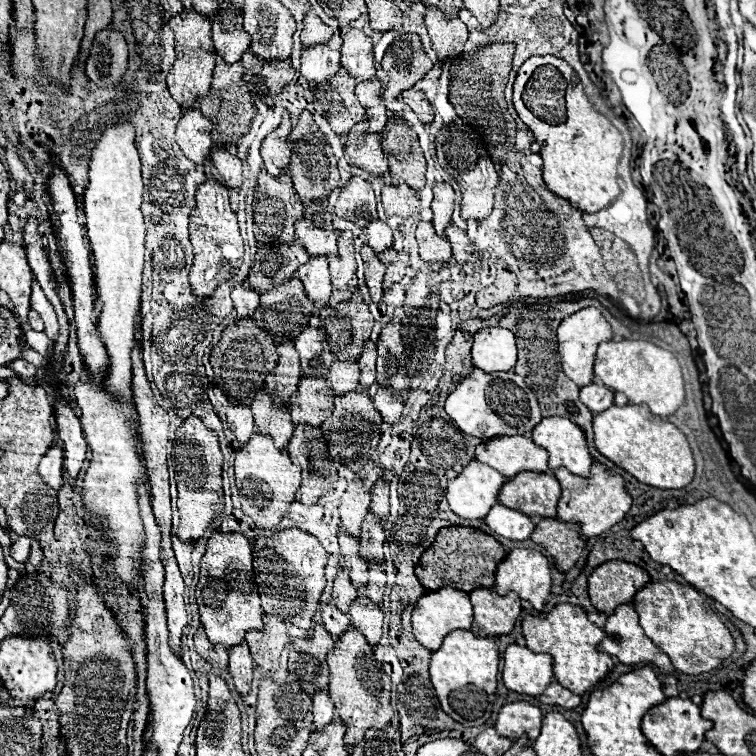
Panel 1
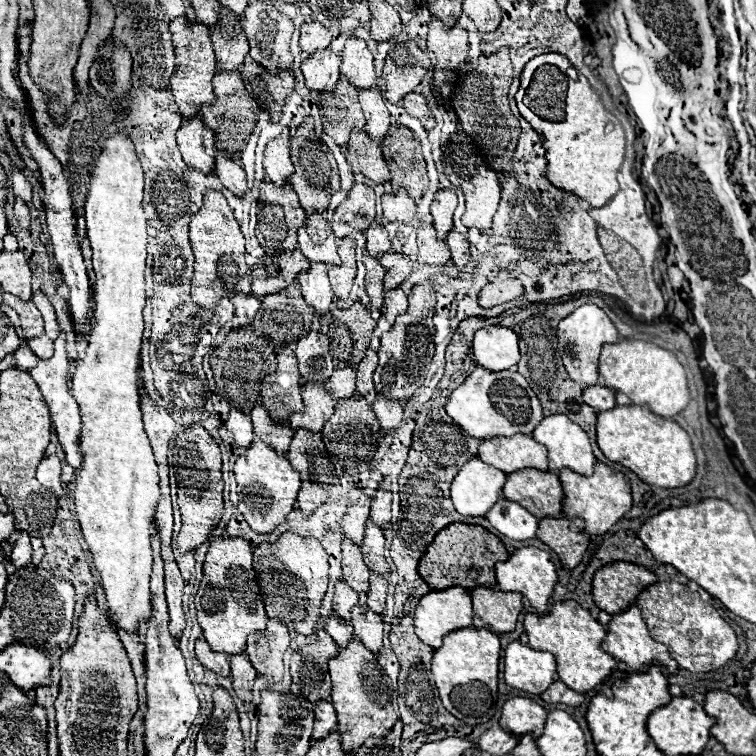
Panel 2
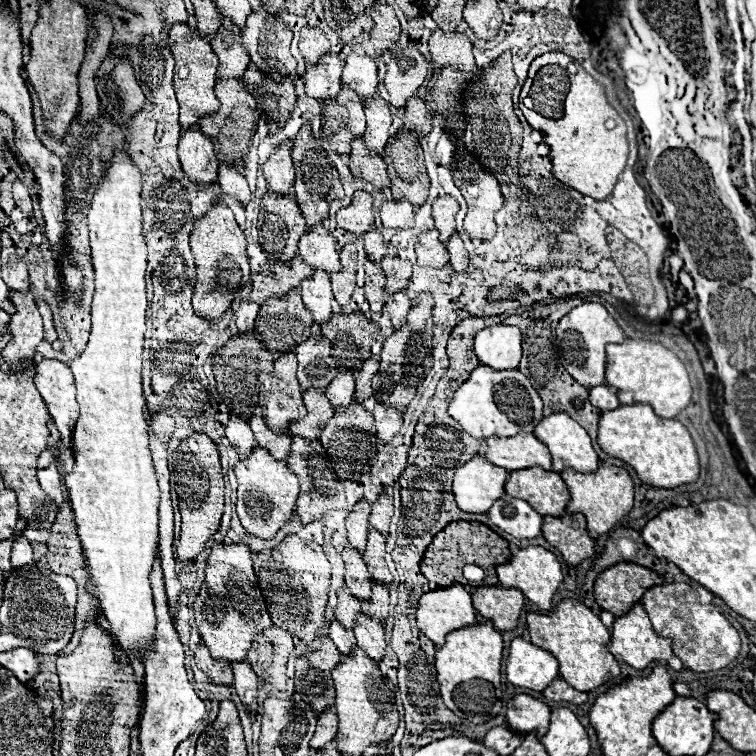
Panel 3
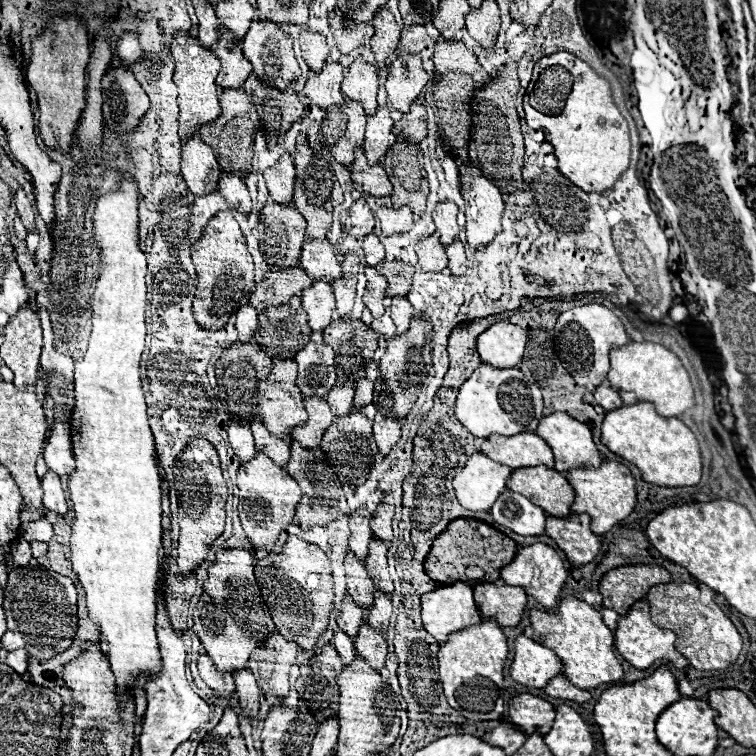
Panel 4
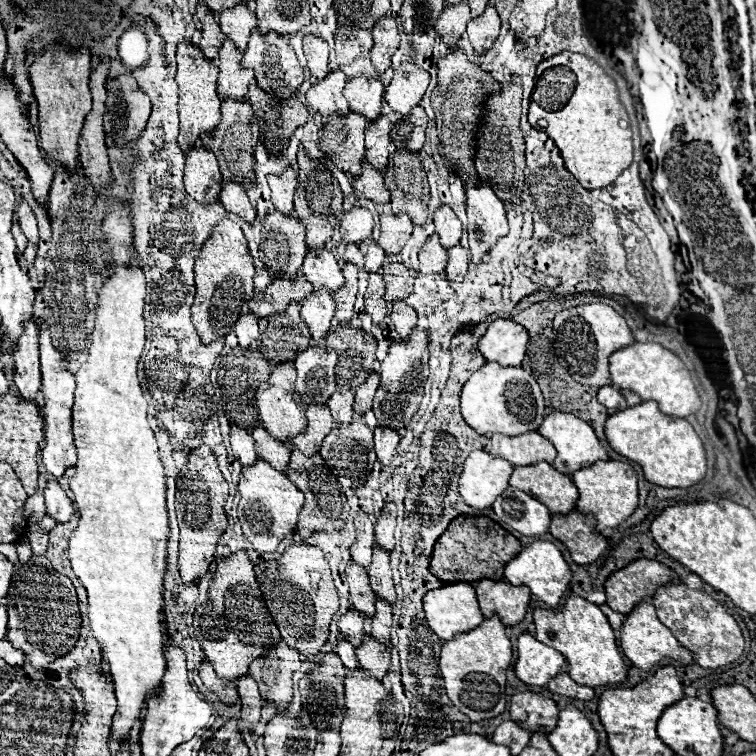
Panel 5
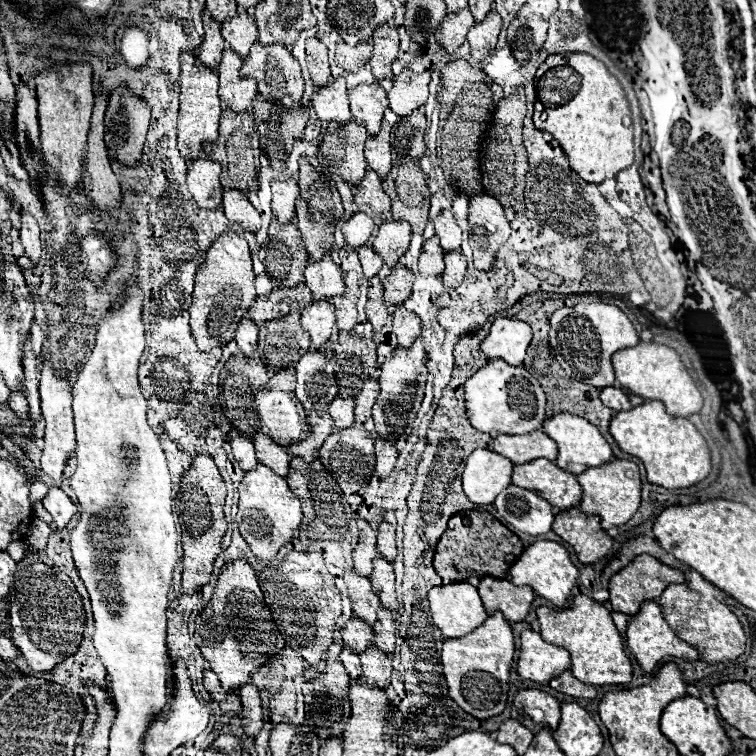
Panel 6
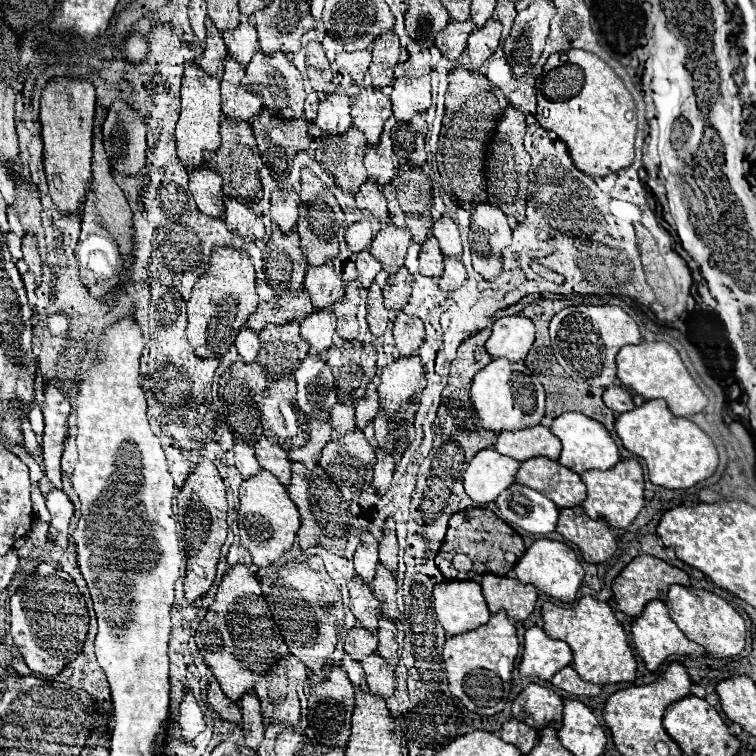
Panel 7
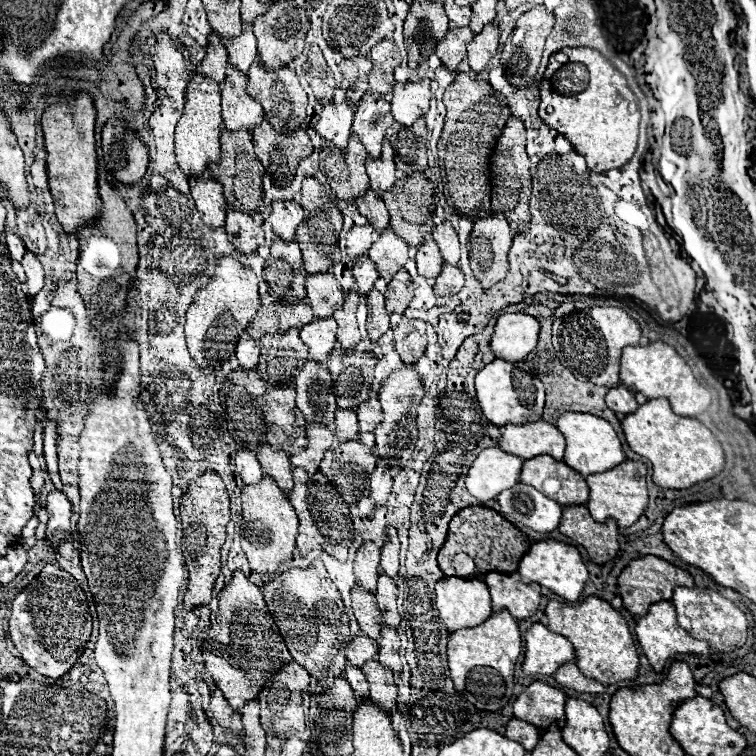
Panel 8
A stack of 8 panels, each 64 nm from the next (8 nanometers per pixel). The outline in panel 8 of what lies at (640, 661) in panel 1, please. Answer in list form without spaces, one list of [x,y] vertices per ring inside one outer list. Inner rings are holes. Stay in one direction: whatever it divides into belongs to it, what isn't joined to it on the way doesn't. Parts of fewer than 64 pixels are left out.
[[[656,602],[656,604],[652,604],[648,614],[644,618],[640,618],[638,624],[636,624],[636,638],[638,638],[646,658],[650,660],[650,664],[652,664],[652,668],[656,672],[662,672],[666,662],[674,654],[702,654],[702,656],[712,654],[712,648],[708,644],[704,644],[704,640],[696,640],[684,628],[680,628],[680,624],[676,620],[676,608],[674,608],[672,602]]]

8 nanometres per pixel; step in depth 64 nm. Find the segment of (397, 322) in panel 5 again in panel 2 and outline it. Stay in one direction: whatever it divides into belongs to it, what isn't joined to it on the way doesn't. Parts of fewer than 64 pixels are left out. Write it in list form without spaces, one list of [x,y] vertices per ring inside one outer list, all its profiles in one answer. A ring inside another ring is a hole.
[[[400,288],[388,290],[384,294],[384,304],[386,304],[386,310],[388,310],[386,318],[388,318],[390,324],[394,324],[396,316],[400,316],[400,314],[406,312],[406,308],[408,308],[408,296]]]

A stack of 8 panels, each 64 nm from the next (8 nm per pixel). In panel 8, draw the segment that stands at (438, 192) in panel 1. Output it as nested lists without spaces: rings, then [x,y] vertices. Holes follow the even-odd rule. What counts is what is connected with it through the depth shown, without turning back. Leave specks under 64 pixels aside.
[[[444,220],[442,224],[438,224],[434,228],[432,236],[434,236],[434,242],[440,246],[442,258],[448,264],[458,264],[458,258],[460,258],[460,242],[458,242],[458,236],[456,236],[452,224],[448,220]]]

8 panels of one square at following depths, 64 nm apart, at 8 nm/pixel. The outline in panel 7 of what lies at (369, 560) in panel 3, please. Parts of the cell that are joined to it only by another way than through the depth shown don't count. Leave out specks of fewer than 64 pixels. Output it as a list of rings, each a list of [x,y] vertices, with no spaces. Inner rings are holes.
[[[378,564],[376,578],[372,582],[372,592],[380,600],[384,616],[388,616],[388,620],[396,622],[400,616],[398,606],[396,606],[396,580],[394,580],[392,572],[386,570],[382,564]]]

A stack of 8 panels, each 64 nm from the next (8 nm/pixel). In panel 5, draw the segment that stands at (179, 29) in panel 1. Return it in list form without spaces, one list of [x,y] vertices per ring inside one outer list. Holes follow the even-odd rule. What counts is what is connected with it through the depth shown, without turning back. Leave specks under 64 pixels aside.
[[[180,42],[176,50],[176,60],[178,60],[178,72],[176,72],[176,82],[180,88],[180,136],[178,136],[178,146],[186,154],[192,148],[196,148],[196,142],[200,134],[210,134],[220,120],[220,98],[216,94],[216,76],[218,76],[218,66],[210,60],[206,60],[200,52],[198,46]]]

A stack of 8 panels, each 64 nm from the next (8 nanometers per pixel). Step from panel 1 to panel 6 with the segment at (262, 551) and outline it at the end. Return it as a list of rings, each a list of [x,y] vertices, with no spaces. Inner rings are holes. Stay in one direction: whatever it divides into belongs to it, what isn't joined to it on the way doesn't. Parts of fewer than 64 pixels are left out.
[[[290,552],[278,566],[266,566],[260,570],[258,582],[286,644],[300,652],[310,666],[318,666],[326,660],[326,652],[334,640],[334,624],[342,616],[342,606],[340,592],[324,566],[322,554]]]

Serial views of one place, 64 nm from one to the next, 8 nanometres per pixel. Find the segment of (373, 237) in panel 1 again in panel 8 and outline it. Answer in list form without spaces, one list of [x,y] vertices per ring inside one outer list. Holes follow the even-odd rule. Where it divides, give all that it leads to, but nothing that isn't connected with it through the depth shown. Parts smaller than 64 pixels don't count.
[[[360,256],[354,264],[354,280],[358,284],[358,292],[360,294],[368,294],[374,286],[374,282],[378,280],[378,272],[374,262],[368,256]]]

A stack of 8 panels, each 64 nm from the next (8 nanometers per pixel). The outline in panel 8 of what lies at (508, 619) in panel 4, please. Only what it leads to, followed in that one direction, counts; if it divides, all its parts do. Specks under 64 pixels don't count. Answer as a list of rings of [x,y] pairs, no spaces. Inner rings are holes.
[[[496,572],[486,574],[486,584],[492,596],[492,608],[498,612],[508,608],[508,612],[522,620],[530,618],[540,604],[540,584],[524,584],[518,576],[500,576]]]

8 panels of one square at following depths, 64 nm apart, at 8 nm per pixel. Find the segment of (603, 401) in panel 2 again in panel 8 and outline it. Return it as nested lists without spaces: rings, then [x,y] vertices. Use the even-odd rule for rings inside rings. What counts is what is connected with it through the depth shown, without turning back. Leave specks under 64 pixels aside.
[[[616,386],[606,394],[606,404],[610,410],[620,412],[620,414],[630,414],[638,408],[638,402],[632,394],[632,390],[624,388],[624,386]]]

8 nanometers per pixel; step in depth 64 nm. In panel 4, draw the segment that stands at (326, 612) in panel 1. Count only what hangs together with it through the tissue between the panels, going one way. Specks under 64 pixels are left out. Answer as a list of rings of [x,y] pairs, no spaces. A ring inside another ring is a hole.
[[[334,628],[334,648],[338,650],[338,656],[344,664],[352,664],[352,660],[358,656],[354,642],[340,628]]]

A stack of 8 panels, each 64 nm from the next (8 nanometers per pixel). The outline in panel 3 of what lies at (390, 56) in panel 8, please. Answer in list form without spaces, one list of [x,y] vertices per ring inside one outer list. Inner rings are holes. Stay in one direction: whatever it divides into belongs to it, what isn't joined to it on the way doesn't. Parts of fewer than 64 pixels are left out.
[[[376,2],[370,8],[370,16],[374,20],[374,28],[370,32],[370,42],[374,44],[376,54],[380,56],[384,50],[392,48],[400,36],[400,22],[394,14],[394,8],[388,4]]]

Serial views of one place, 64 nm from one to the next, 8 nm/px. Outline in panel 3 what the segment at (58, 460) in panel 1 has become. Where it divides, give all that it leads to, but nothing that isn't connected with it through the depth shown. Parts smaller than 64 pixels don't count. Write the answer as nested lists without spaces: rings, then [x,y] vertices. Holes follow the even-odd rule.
[[[50,464],[48,468],[38,470],[38,482],[40,482],[42,490],[46,492],[46,496],[50,498],[50,502],[60,508],[64,504],[64,496],[62,496],[62,482],[60,482],[60,474],[58,474],[56,466]]]

